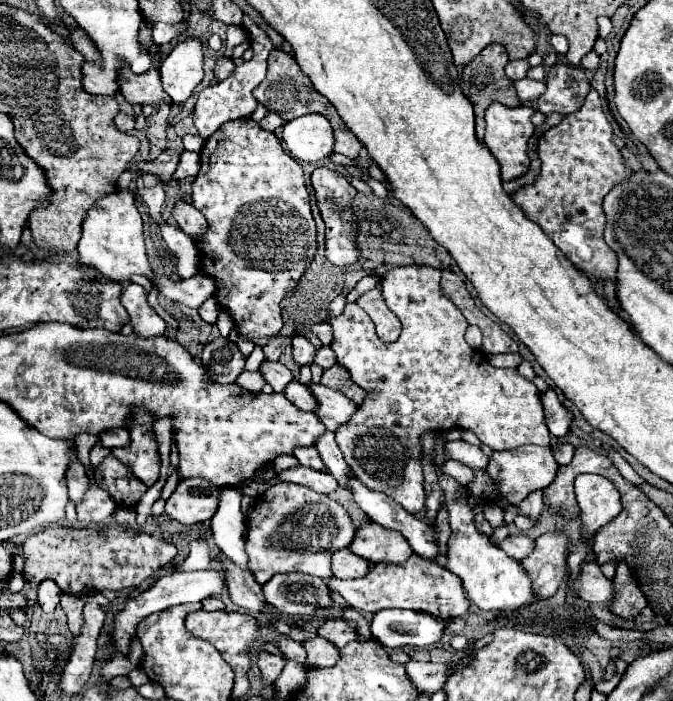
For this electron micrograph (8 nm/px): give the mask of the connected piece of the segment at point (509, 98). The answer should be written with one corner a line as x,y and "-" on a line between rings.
494,43
494,45
488,45
482,49
482,53
478,53
466,67
464,67
464,73
468,73
470,77
464,77
464,81
460,83
460,89
466,93
466,97
470,99
470,103
474,105
474,113
476,113
476,139
482,141
484,139
484,113
486,109
498,101
506,107
518,107
520,101
516,97
516,91
514,91
514,83
504,75
504,67
508,63
508,55
504,51
502,45

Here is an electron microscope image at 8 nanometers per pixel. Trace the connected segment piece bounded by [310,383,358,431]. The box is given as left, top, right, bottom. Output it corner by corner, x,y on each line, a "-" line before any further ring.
312,383
310,389
312,389
314,397
318,399
316,415
330,431
338,431
338,427
342,423
346,423
346,419
350,419
350,415
354,415
354,411
358,411
358,405
352,403
352,399
346,399
346,395
334,391
334,389
328,389
328,387
316,385
316,383

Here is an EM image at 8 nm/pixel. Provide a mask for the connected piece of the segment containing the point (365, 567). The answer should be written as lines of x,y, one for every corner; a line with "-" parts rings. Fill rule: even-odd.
342,549
332,555
332,573
340,579
354,579
362,577
370,571
370,563
358,555
354,555
348,549

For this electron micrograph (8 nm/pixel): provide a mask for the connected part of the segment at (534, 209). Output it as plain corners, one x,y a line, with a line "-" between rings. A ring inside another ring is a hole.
592,89
578,111
570,113
562,123
540,137
540,177
530,187
516,191
512,199
528,219
544,229
544,233
580,273
594,281
616,283
616,253
604,243
606,215
602,211
602,199
634,171
624,163
612,137
614,133
602,111
600,97

